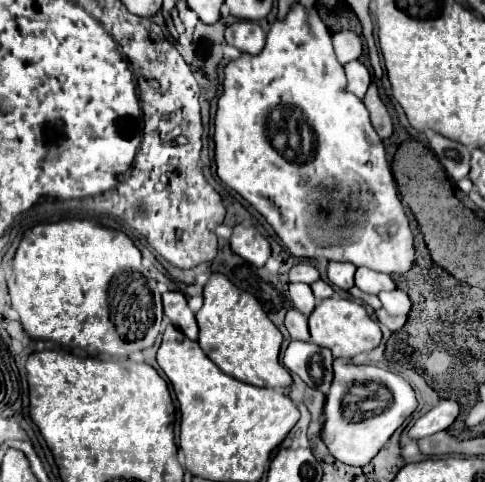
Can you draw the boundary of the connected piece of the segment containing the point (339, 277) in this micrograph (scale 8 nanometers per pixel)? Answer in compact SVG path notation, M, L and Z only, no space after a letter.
M329 262L329 268L327 268L327 276L329 280L343 288L343 290L349 290L353 286L353 276L355 276L355 264L349 264L349 262Z

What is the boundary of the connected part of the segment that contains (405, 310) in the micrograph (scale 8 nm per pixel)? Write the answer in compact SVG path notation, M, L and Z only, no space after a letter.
M391 290L391 292L381 292L379 300L383 302L383 308L393 314L393 316L407 316L411 310L411 300L405 292L401 290Z

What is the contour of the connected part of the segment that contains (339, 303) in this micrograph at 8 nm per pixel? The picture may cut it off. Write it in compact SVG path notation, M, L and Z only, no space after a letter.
M327 298L319 302L313 314L309 316L309 332L311 332L311 342L329 348L333 352L333 358L345 358L345 360L351 360L361 352L369 352L377 348L381 342L381 328L367 314L365 306L345 298Z

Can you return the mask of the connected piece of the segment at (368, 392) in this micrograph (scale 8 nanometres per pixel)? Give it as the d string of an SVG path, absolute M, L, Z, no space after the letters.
M335 360L333 370L335 378L327 394L321 438L339 462L367 466L391 434L417 408L415 392L405 378L377 366L357 366L345 360Z

